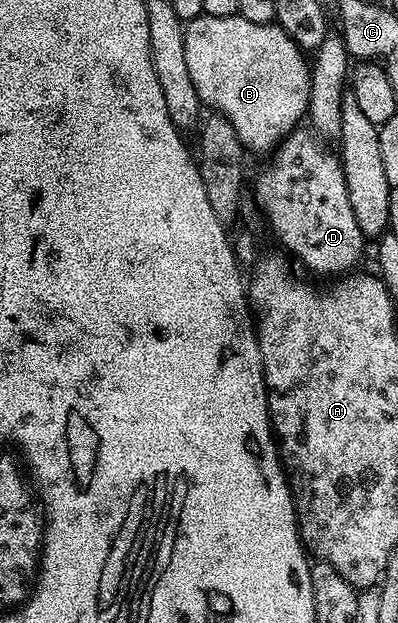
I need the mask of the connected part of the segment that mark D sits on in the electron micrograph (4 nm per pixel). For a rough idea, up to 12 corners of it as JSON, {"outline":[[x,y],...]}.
{"outline":[[311,127],[252,192],[283,251],[336,278],[364,252],[340,157]]}

